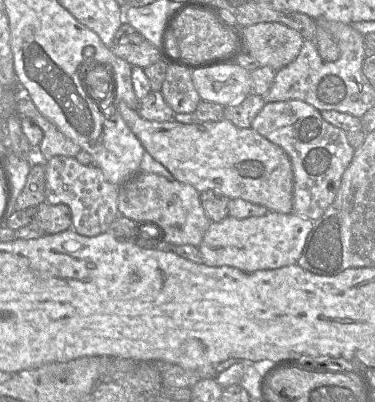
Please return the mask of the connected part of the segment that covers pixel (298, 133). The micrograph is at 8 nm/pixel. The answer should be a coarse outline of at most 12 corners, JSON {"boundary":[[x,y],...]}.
{"boundary":[[297,99],[265,103],[251,128],[281,147],[292,213],[335,200],[355,152],[346,132]]}

